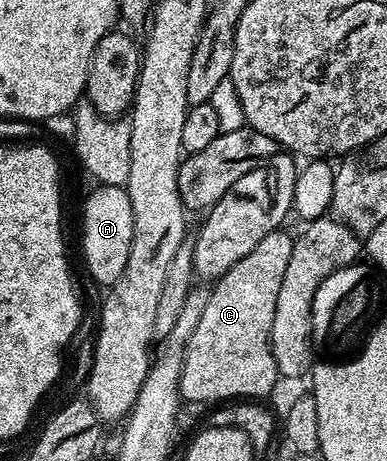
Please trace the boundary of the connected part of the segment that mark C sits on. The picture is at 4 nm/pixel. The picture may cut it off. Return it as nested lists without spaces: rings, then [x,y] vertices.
[[[280,229],[269,233],[269,237],[262,239],[249,254],[241,257],[233,269],[214,280],[209,301],[205,301],[205,313],[201,313],[201,321],[197,321],[193,337],[189,337],[179,382],[179,394],[184,400],[205,401],[210,405],[220,401],[243,401],[248,397],[259,397],[255,395],[269,394],[275,382],[280,382],[277,361],[273,361],[271,352],[271,326],[273,309],[277,309],[277,292],[281,289],[281,281],[295,244],[294,238],[285,232]]]

